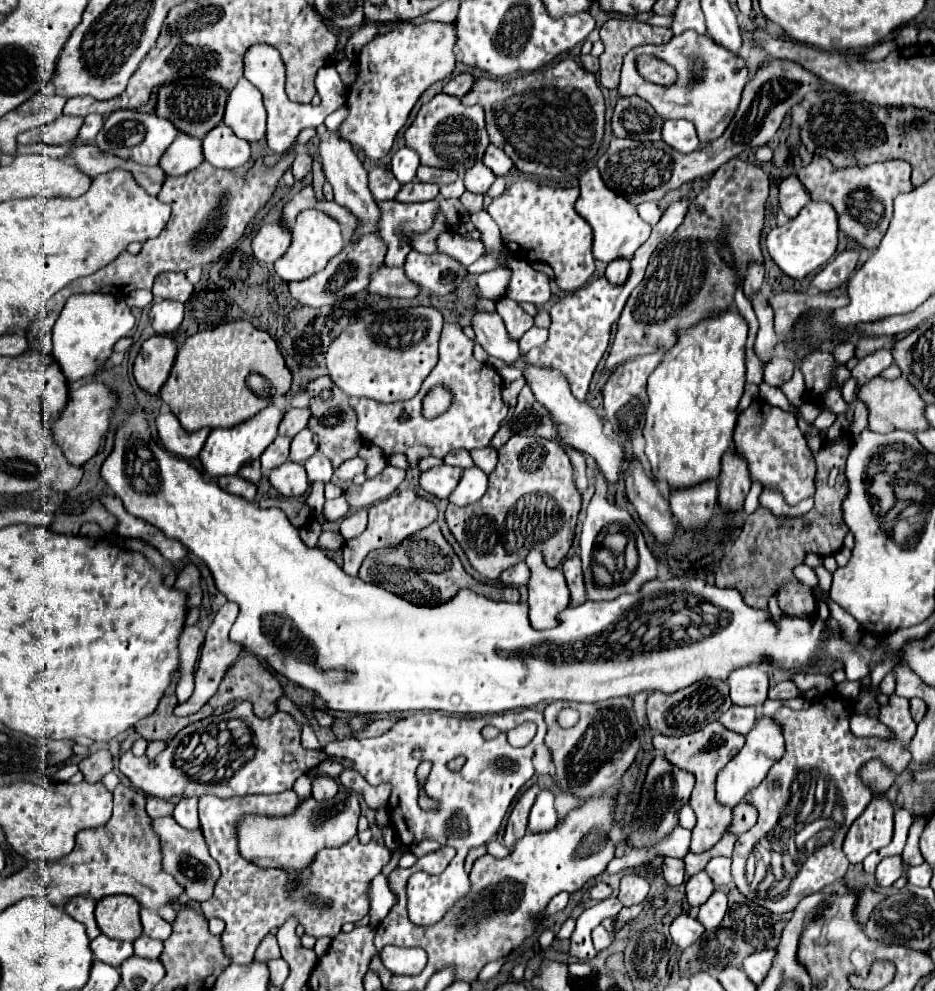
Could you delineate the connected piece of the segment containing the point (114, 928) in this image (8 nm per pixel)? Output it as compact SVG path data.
M108 896L96 904L96 922L102 934L114 940L136 940L142 934L140 904L132 896Z

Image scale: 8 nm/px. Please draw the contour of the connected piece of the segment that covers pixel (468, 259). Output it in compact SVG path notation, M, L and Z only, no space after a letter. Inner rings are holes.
M444 232L438 240L438 248L442 254L448 254L456 260L460 260L464 266L470 266L472 262L476 262L480 256L486 254L486 246L484 242L474 242L468 238L462 238L456 232Z

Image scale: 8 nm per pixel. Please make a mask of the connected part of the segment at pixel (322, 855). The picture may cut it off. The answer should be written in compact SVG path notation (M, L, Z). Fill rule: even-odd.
M294 790L280 794L234 796L232 800L220 800L212 794L198 798L200 828L210 848L210 856L220 864L222 870L222 878L214 888L214 896L202 902L200 908L206 918L220 918L226 922L226 928L222 932L222 944L226 956L230 956L234 964L252 962L262 938L272 928L282 926L288 916L296 916L300 924L304 924L306 934L310 936L336 936L344 922L360 922L368 914L368 880L380 874L380 870L390 862L390 850L384 844L372 840L364 846L354 836L350 842L336 850L320 850L312 868L304 872L304 890L288 894L284 888L286 872L258 868L236 852L234 824L242 814L286 816L296 808L296 804L298 796Z

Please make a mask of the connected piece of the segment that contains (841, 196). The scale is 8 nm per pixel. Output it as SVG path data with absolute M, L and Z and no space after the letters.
M814 158L796 176L808 188L812 200L824 200L834 206L838 214L840 232L844 232L848 238L854 238L860 246L874 250L880 244L892 218L892 200L898 194L912 192L910 172L912 168L904 160L878 162L864 168L860 166L836 168L832 166L832 162L824 158Z

